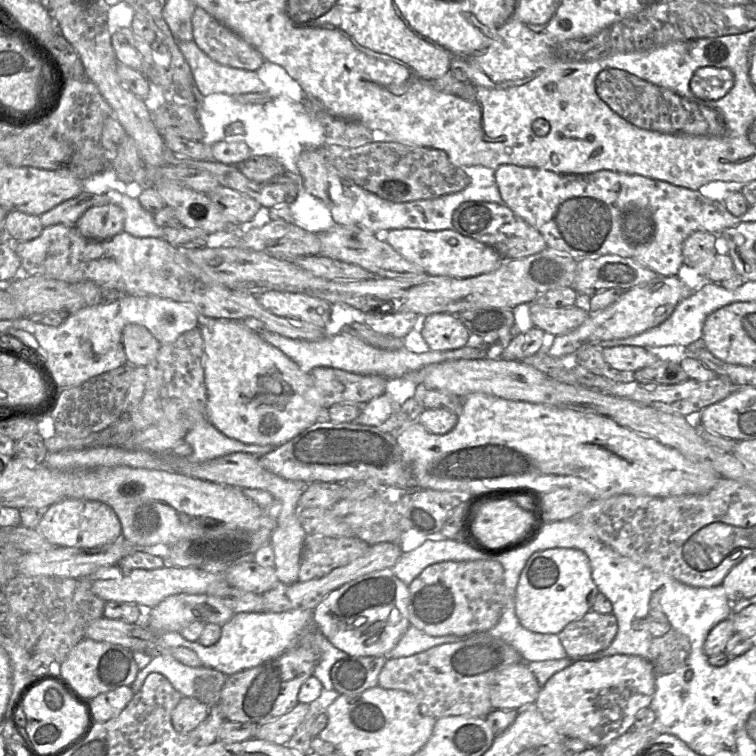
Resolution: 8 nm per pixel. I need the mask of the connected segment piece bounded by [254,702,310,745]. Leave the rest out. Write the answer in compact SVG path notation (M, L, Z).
M297 703L288 713L263 724L258 724L255 739L285 745L310 710L309 703Z

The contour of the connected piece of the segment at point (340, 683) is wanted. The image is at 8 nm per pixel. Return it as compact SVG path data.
M385 656L348 657L336 662L330 671L334 690L340 695L354 696L378 685Z

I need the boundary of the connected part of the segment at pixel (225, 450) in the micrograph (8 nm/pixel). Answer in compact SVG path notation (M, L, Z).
M208 420L198 422L188 431L184 440L193 448L193 453L185 458L195 463L203 463L236 452L261 456L279 447L275 445L247 444L230 438Z

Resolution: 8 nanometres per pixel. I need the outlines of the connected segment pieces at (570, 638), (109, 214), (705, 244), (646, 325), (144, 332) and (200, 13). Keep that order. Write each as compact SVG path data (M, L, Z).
M593 610L564 627L557 634L567 658L583 659L605 650L618 632L618 621L613 613L601 614Z
M114 204L93 206L75 224L77 231L89 240L107 240L123 231L125 213Z
M704 231L691 233L682 246L683 265L707 276L717 252L718 235Z
M657 276L648 283L624 291L609 307L590 313L587 320L575 330L556 336L548 354L552 357L563 357L575 353L586 344L623 339L643 333L663 323L675 307L691 293L677 276Z
M134 323L123 328L122 344L127 363L134 367L146 367L162 345L147 328Z
M196 6L192 15L193 41L215 62L256 71L265 59L241 36Z

